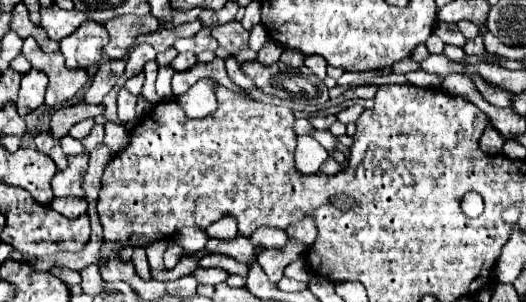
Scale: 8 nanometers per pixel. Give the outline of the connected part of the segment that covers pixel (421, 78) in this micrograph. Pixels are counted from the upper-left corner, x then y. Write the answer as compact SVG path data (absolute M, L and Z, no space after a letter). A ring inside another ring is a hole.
M424 70L410 72L410 74L406 74L406 78L408 78L408 82L410 82L410 84L420 86L420 88L440 88L440 84L442 84L442 78L440 78L440 76L426 74Z

